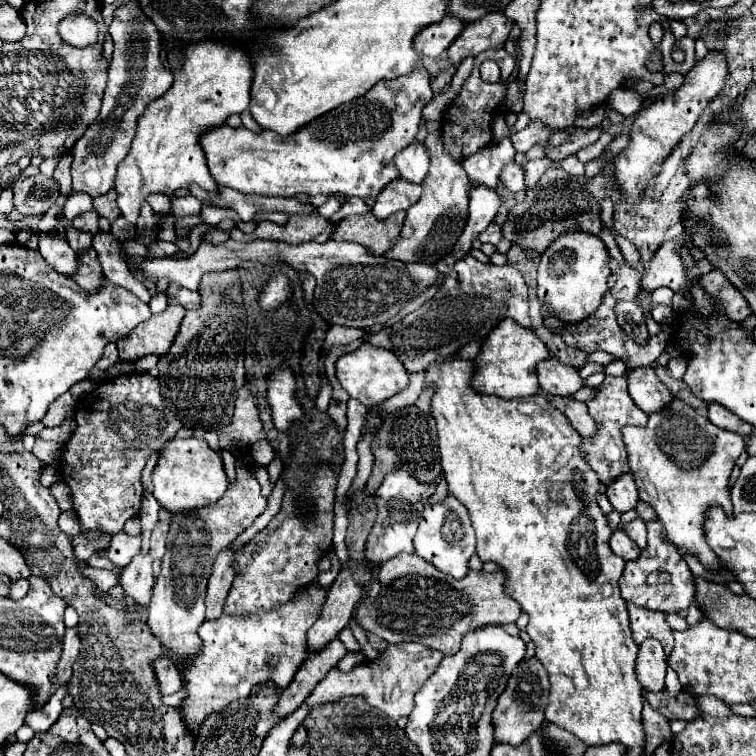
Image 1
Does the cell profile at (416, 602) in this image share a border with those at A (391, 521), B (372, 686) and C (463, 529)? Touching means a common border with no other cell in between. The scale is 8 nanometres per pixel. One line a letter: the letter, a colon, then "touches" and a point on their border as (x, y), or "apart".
A: touches (403, 552)
B: touches (419, 642)
C: touches (439, 569)

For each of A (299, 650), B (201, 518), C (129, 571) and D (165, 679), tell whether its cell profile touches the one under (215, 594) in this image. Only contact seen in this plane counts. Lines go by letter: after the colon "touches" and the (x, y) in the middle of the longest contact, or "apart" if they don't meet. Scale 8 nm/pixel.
A: touches (215, 619)
B: touches (208, 580)
C: apart
D: apart

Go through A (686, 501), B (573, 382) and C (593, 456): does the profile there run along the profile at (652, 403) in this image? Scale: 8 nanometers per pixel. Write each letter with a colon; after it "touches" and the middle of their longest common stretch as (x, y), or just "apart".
A: touches (662, 409)
B: apart
C: touches (632, 398)

